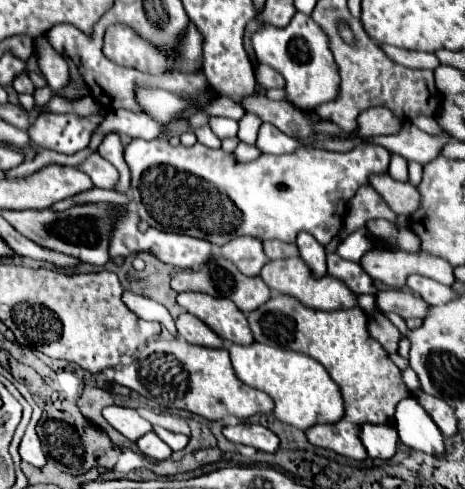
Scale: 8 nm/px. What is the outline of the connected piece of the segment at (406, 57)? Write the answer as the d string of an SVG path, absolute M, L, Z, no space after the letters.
M382 46L388 56L402 64L402 66L408 66L408 68L436 68L440 62L434 54L430 52L410 52L410 50L402 50L402 48L394 48L394 46Z

